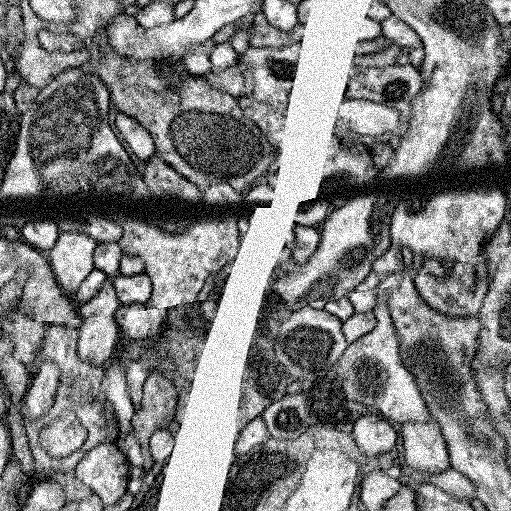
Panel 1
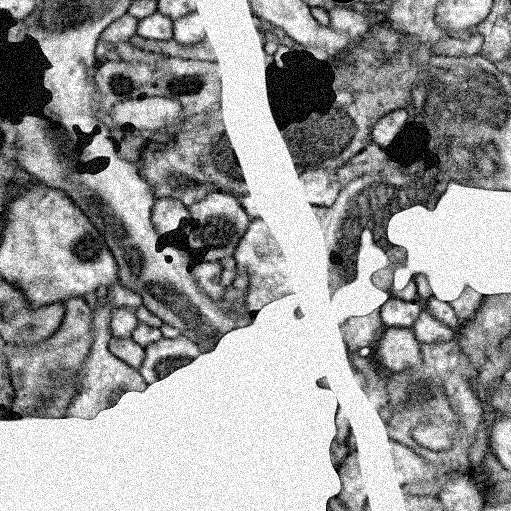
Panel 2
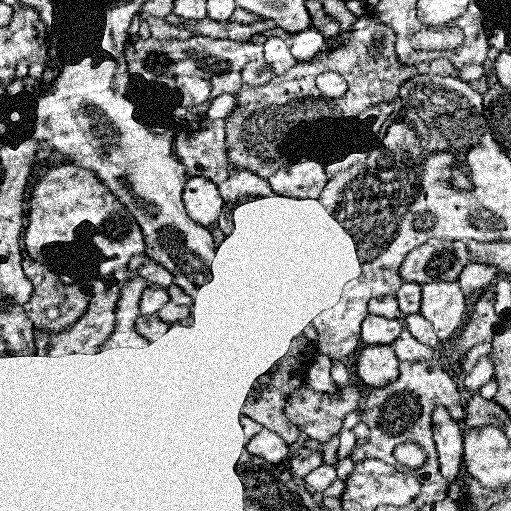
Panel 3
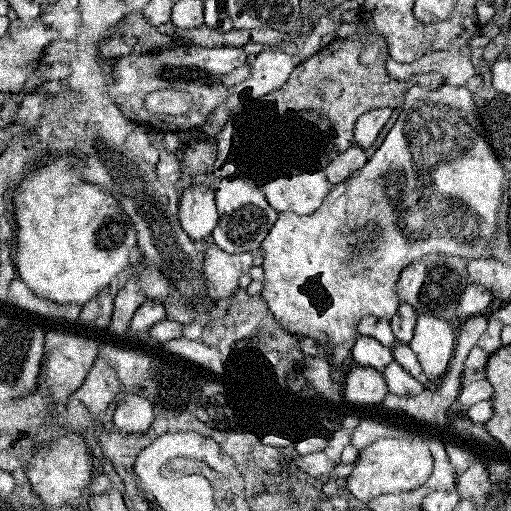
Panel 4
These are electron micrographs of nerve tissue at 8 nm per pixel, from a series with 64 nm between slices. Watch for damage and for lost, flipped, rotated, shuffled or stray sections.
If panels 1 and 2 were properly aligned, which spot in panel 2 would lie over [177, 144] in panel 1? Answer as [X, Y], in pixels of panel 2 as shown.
[348, 134]

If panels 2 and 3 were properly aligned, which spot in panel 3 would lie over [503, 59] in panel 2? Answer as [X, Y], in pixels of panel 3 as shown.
[474, 79]

